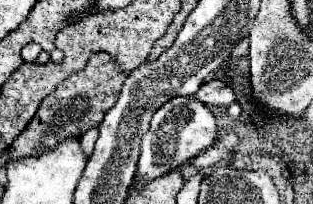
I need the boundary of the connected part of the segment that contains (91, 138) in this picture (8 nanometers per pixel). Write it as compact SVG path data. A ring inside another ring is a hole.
M98 128L88 130L88 132L80 138L80 146L82 146L82 150L84 150L84 154L86 154L86 156L90 156L90 154L92 154L92 148L94 148L96 138L98 138Z

